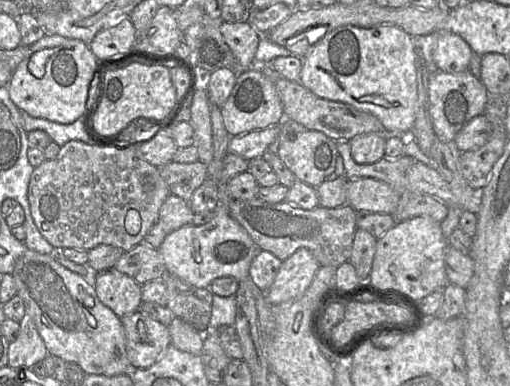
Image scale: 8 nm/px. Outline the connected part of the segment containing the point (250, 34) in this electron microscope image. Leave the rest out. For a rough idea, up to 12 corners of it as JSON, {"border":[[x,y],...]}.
{"border":[[246,20],[220,31],[242,69],[253,67],[262,35]]}

